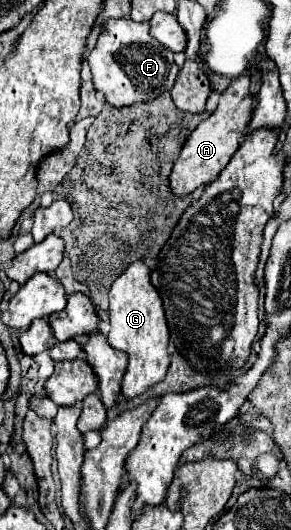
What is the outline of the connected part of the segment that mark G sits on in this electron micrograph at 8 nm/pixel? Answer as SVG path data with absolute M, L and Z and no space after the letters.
M142 259L134 261L110 287L110 333L108 343L128 353L128 369L122 379L122 395L132 399L154 383L162 381L170 367L170 331L158 289L150 283L150 267Z

